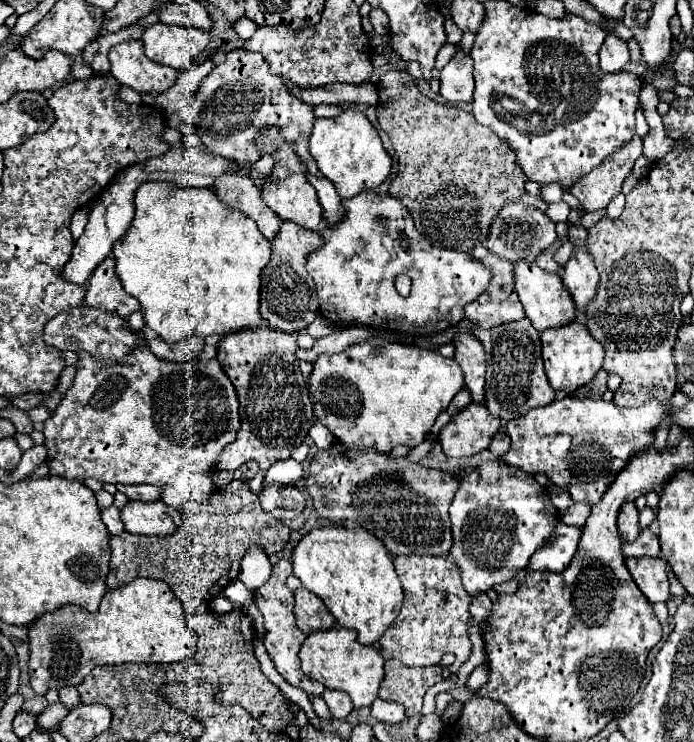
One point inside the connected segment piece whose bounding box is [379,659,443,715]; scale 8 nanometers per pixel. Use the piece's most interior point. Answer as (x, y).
(407, 685)

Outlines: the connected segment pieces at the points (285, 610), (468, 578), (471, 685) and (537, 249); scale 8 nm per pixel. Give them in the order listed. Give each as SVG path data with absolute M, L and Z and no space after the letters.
M279 559L279 563L273 567L271 579L259 587L255 591L255 605L259 607L261 615L263 615L263 627L265 627L265 639L263 645L271 657L271 661L275 663L275 669L279 671L279 675L293 687L303 689L307 695L321 695L325 691L325 687L313 679L309 679L303 671L301 671L301 663L299 663L299 649L303 645L303 641L307 639L307 635L303 635L303 631L299 631L295 627L295 615L293 615L293 593L287 587L285 579L293 573L293 565L289 559Z
M499 459L485 461L475 471L463 477L461 487L457 489L455 499L451 503L449 515L451 515L453 539L455 539L449 553L461 567L463 587L469 595L489 591L493 585L513 579L521 569L529 565L531 555L549 541L555 525L559 523L559 511L551 503L547 489L541 487L531 473L527 471L523 473L519 471L519 467L511 467Z
M481 665L481 667L477 667L471 675L469 675L469 679L467 679L467 689L471 689L471 691L477 691L483 683L487 683L487 665Z
M509 201L503 205L503 209L493 217L489 225L489 237L487 237L487 249L497 255L499 259L509 261L521 261L525 257L535 259L539 253L543 253L553 241L557 239L555 223L541 213L535 207L525 207L519 201Z

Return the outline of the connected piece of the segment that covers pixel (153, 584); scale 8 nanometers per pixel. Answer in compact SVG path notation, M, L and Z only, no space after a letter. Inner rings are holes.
M135 579L129 585L123 585L123 587L113 589L113 591L107 591L97 613L89 613L89 611L85 611L85 609L81 609L77 605L67 605L67 607L61 607L61 611L47 613L41 619L37 619L33 623L33 627L31 627L31 631L29 631L29 679L31 679L31 687L35 689L35 693L37 695L45 695L49 689L61 689L61 687L67 687L67 685L81 683L91 673L91 669L97 667L97 665L105 665L105 663L179 663L179 661L191 657L195 651L197 651L197 633L189 627L187 617L183 613L183 605L179 603L177 595L163 581Z

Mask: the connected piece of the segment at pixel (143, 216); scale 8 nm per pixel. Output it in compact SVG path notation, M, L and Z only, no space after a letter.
M143 183L143 187L139 187L139 191L135 195L135 207L137 209L135 209L135 219L131 223L131 229L127 231L127 235L123 239L119 239L119 243L115 243L113 255L117 259L117 275L119 275L125 291L131 293L141 303L145 323L149 329L153 329L165 343L179 343L181 339L185 339L189 335L199 335L199 337L219 335L219 337L223 337L229 333L237 333L237 331L255 329L255 327L265 325L265 321L259 313L259 299L261 299L259 289L261 289L261 271L269 263L269 257L271 257L271 245L259 233L253 219L249 219L241 211L235 211L235 209L227 207L225 203L221 203L213 191L191 189L191 191L173 191L171 193L171 191L167 191L167 187L163 187L163 183Z

